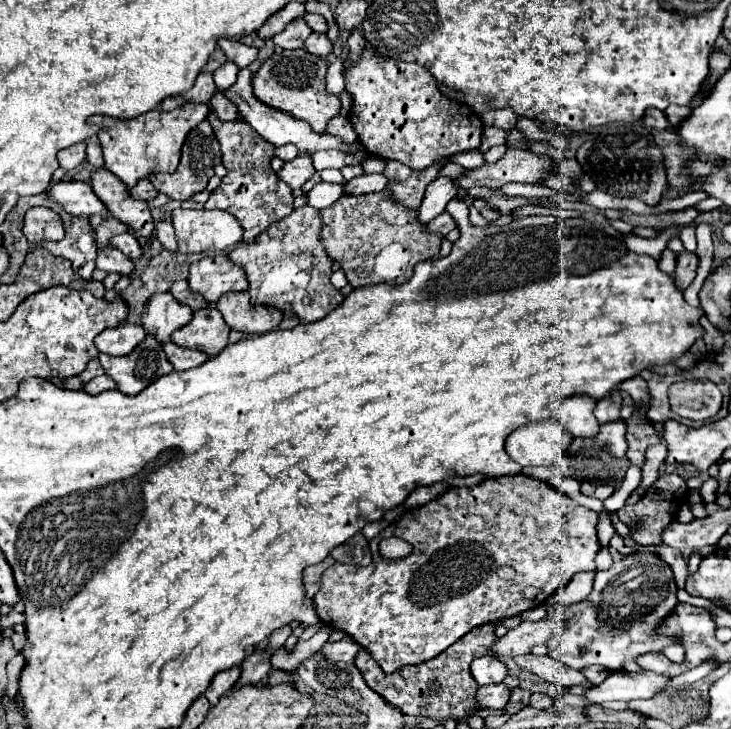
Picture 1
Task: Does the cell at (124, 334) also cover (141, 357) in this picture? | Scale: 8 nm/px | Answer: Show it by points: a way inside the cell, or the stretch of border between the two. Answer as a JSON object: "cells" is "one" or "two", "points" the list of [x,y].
{"cells":"two","points":[[100,353],[124,357],[132,353],[137,348],[137,345],[147,336]]}

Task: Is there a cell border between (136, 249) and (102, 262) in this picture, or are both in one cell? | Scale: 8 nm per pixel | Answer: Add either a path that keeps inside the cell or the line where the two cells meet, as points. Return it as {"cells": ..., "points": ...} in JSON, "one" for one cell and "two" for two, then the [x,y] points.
{"cells":"two","points":[[110,242],[115,247],[118,247],[131,261],[134,261]]}

